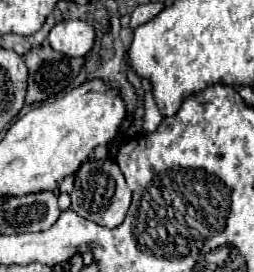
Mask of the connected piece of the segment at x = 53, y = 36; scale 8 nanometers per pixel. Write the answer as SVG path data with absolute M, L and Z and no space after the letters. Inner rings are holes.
M59 21L49 31L47 41L55 51L61 51L69 57L85 57L95 43L95 31L85 21Z

